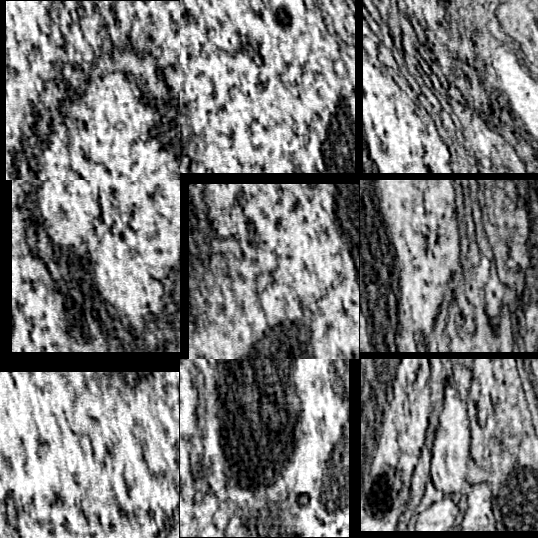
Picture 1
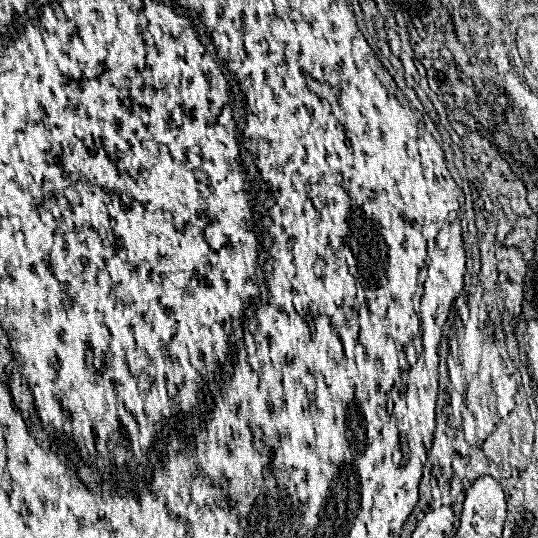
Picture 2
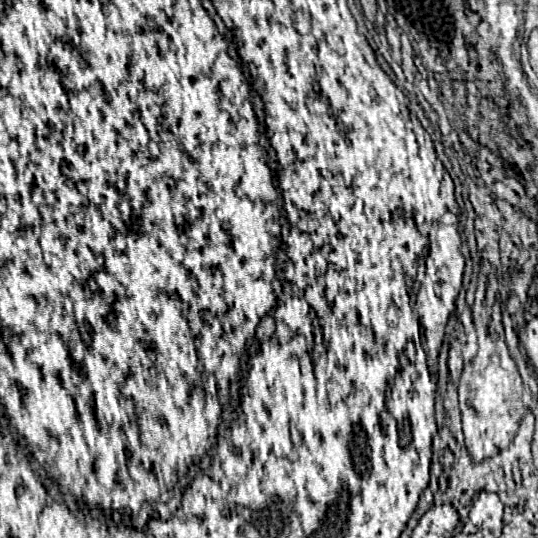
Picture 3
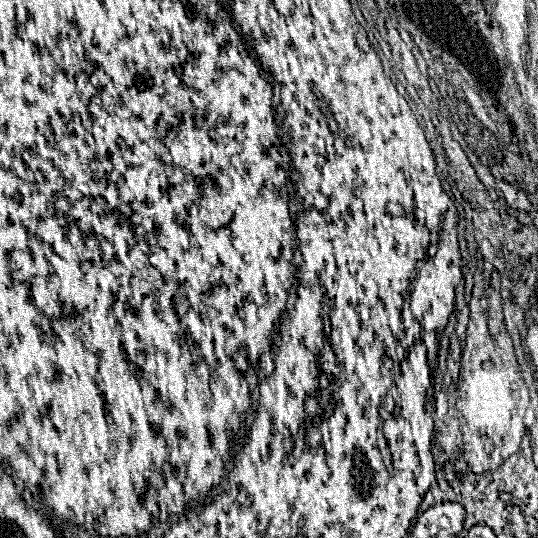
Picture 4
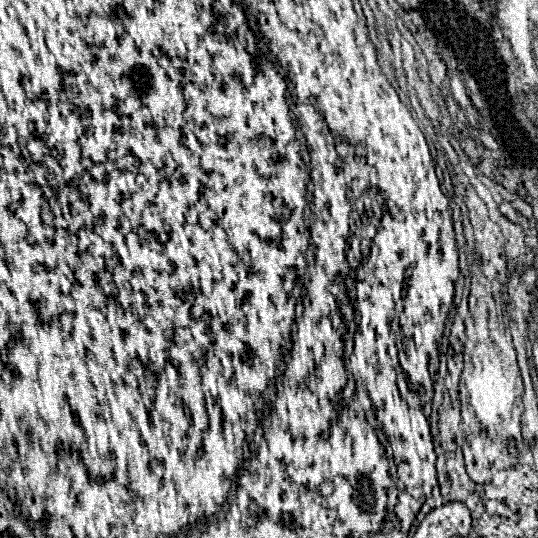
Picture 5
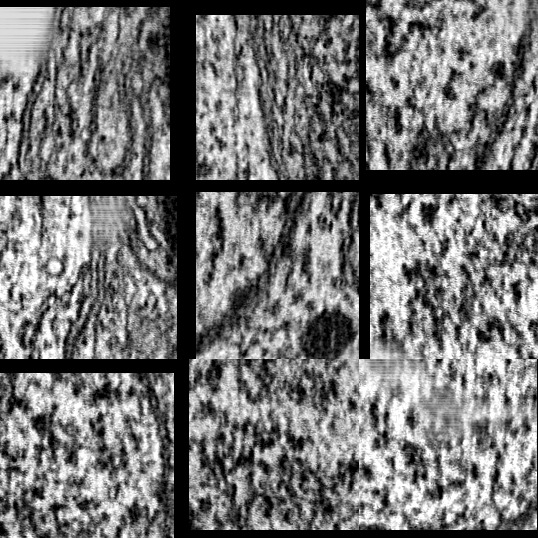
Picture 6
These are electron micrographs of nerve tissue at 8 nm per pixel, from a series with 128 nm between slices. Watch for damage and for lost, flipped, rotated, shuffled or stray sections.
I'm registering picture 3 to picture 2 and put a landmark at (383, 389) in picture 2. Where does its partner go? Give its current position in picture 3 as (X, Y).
(383, 389)

